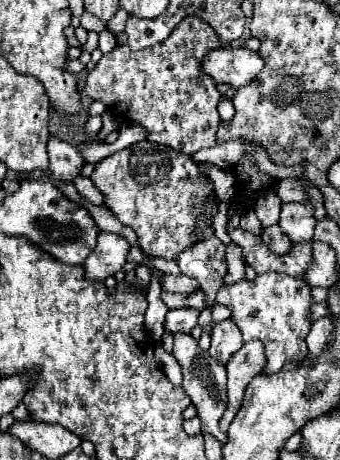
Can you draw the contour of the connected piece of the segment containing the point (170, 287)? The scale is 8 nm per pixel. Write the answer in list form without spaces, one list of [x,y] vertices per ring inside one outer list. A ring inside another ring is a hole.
[[[165,274],[163,276],[163,290],[167,292],[181,292],[181,294],[189,294],[189,292],[197,292],[197,280],[189,278],[189,276],[171,276]]]

